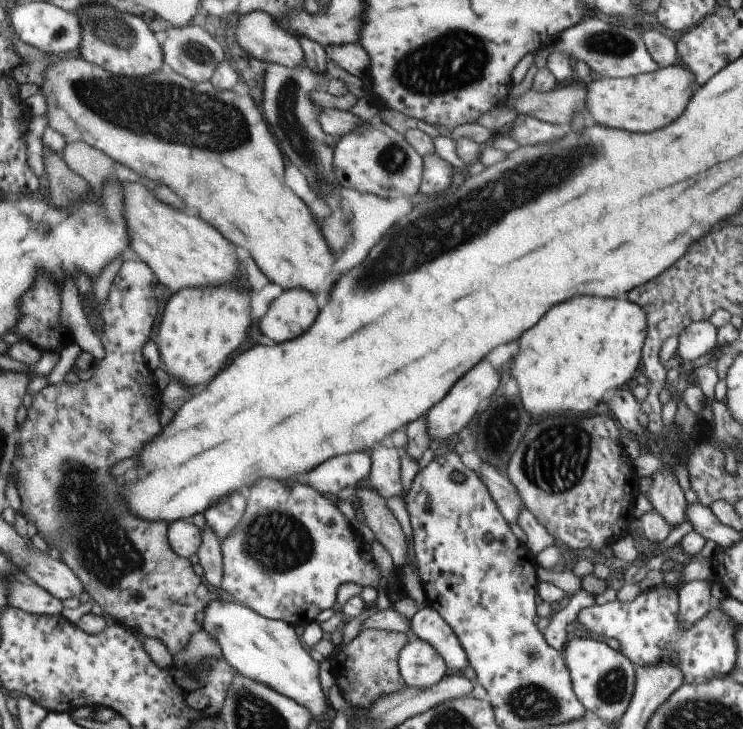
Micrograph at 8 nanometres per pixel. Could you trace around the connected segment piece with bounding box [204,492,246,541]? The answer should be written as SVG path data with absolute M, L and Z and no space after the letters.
M236 492L230 498L226 498L220 506L204 512L204 518L206 518L206 524L214 530L214 534L222 541L234 532L234 528L238 526L240 518L244 514L244 508L246 508L246 500L242 494Z

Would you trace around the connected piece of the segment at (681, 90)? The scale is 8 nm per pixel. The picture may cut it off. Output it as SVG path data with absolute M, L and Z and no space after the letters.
M680 65L659 67L650 74L630 77L612 78L596 75L586 84L586 113L590 122L596 120L598 124L608 128L628 132L652 132L662 126L668 126L684 112L690 96L696 90L694 78L696 76L690 72L690 68Z

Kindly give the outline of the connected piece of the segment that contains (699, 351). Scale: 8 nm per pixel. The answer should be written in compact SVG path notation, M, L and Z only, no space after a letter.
M708 321L689 324L680 334L677 353L686 362L694 362L717 344L717 328Z

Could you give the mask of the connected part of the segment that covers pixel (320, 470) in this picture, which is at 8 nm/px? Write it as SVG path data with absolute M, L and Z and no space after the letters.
M368 451L336 456L308 474L308 486L320 494L343 496L366 483L372 466Z

